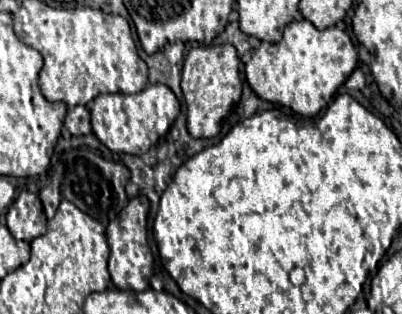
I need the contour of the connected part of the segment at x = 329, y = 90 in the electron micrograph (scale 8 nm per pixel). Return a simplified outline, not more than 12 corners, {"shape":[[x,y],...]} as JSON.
{"shape":[[308,19],[262,41],[244,73],[260,99],[314,117],[358,51]]}

